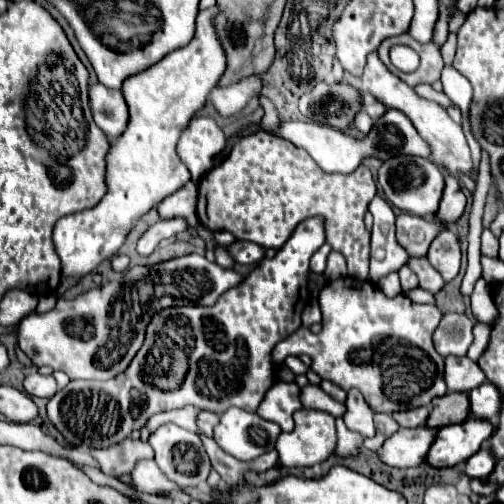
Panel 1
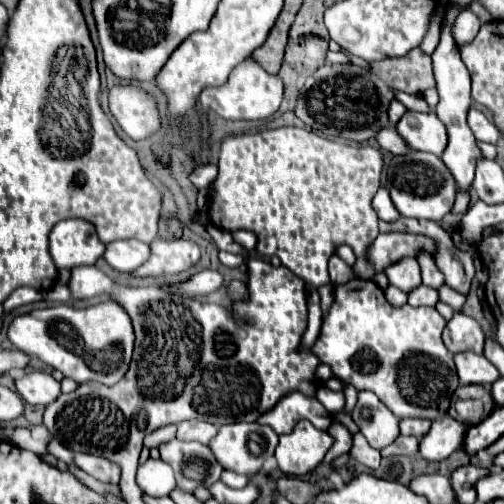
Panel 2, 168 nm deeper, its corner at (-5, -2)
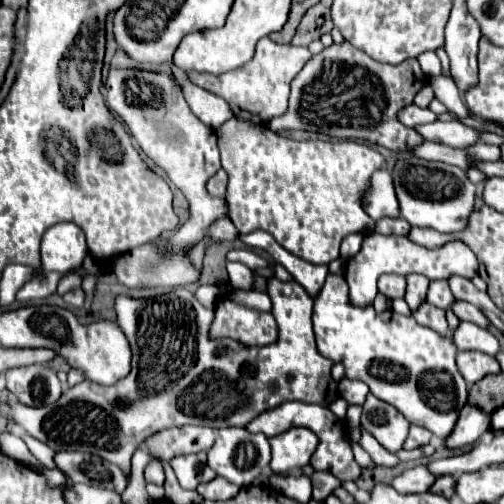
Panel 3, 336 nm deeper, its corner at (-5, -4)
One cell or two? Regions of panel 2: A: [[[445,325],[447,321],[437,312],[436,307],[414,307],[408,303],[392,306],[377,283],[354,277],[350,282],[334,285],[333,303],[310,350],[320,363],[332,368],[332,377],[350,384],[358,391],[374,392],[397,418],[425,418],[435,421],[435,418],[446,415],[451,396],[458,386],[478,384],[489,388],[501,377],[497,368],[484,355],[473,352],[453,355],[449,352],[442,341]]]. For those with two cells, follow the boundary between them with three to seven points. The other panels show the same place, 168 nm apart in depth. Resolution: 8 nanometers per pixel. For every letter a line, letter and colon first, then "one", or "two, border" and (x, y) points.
A: two, border (454, 355), (453, 362), (460, 384)

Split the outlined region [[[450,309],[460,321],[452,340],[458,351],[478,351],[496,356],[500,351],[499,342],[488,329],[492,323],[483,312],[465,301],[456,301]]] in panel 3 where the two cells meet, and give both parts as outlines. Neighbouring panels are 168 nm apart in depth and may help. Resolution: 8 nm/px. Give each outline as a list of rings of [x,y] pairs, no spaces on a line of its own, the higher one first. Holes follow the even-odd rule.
[[[456,301],[450,309],[459,318],[459,321],[471,322],[484,329],[488,329],[492,325],[483,312],[480,312],[479,308],[473,304],[469,304],[469,302]]]
[[[460,321],[452,341],[458,351],[478,351],[490,356],[496,356],[500,351],[499,342],[489,329],[467,321]]]

